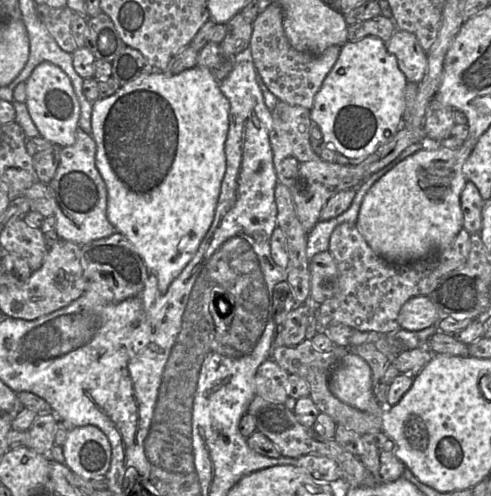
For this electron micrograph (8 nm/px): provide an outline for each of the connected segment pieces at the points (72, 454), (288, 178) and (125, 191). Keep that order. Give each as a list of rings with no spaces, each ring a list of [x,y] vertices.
[[[94,425],[70,427],[62,449],[65,465],[85,480],[105,477],[110,468],[110,442]]]
[[[278,101],[271,111],[272,128],[269,134],[273,163],[278,182],[290,190],[298,219],[307,233],[319,221],[320,213],[328,200],[340,191],[357,189],[362,183],[361,169],[356,165],[326,162],[316,155],[310,145],[312,120],[310,110]]]
[[[195,66],[179,74],[154,70],[144,77],[120,86],[116,93],[105,99],[97,99],[92,105],[91,136],[96,143],[96,168],[107,189],[107,218],[115,227],[116,232],[123,234],[134,245],[150,273],[157,277],[158,288],[162,293],[167,292],[171,283],[194,257],[214,219],[226,171],[225,143],[229,130],[230,112],[230,103],[222,93],[219,83],[211,72],[202,66]]]

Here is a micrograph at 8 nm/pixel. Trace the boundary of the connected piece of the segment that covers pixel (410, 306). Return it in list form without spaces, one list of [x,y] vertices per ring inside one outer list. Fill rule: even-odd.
[[[415,296],[402,306],[398,322],[401,328],[419,331],[440,322],[440,312],[428,296]]]

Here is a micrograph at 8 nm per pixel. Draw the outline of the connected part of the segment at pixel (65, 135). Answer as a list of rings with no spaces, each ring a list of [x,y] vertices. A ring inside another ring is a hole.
[[[43,61],[35,67],[25,83],[25,104],[40,136],[61,148],[72,146],[79,127],[80,104],[70,78],[55,64]]]

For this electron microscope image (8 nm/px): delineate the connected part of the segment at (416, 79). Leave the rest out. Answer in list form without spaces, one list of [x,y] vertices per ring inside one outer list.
[[[396,29],[386,42],[387,50],[396,56],[399,69],[408,82],[419,84],[427,69],[427,52],[425,52],[417,37],[407,31]]]

